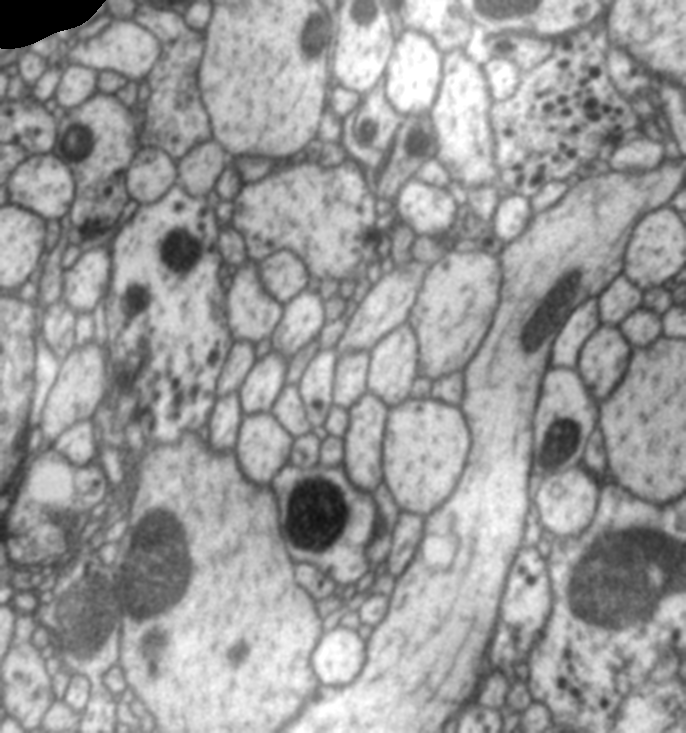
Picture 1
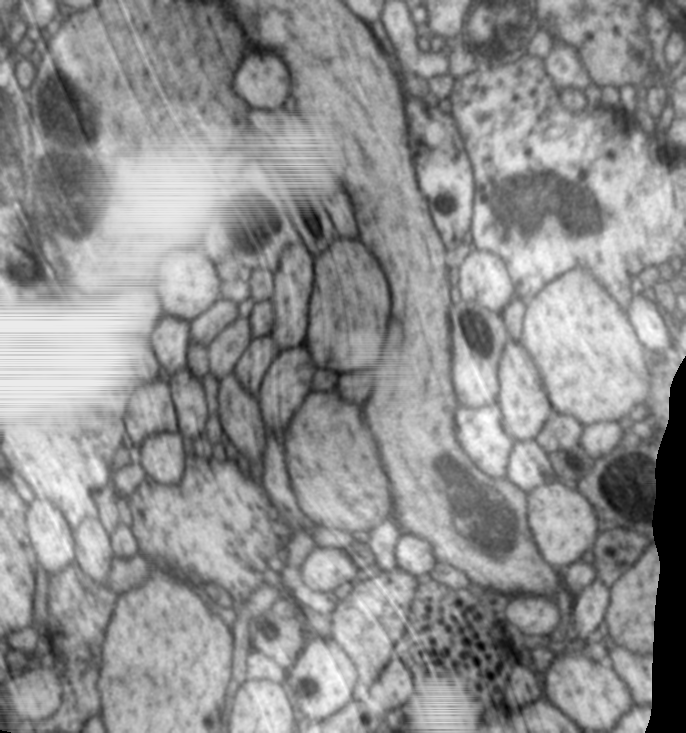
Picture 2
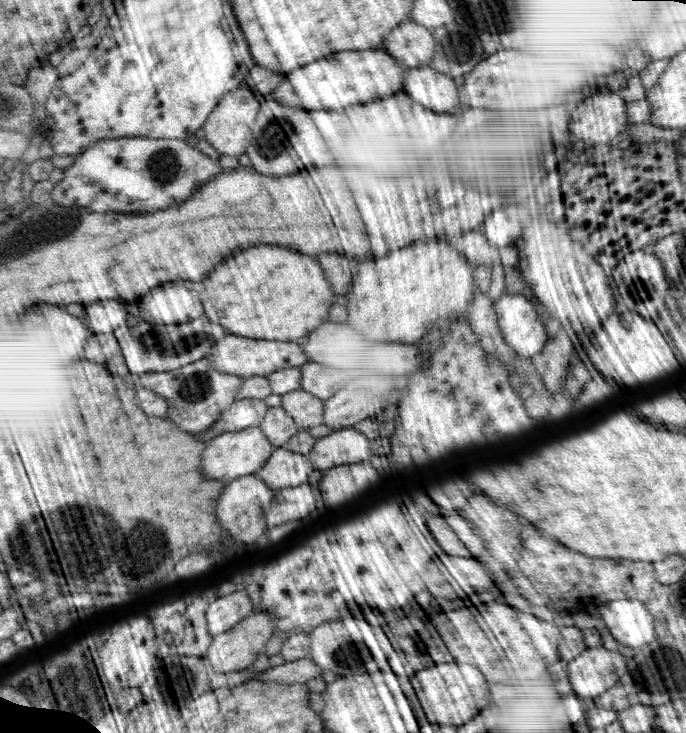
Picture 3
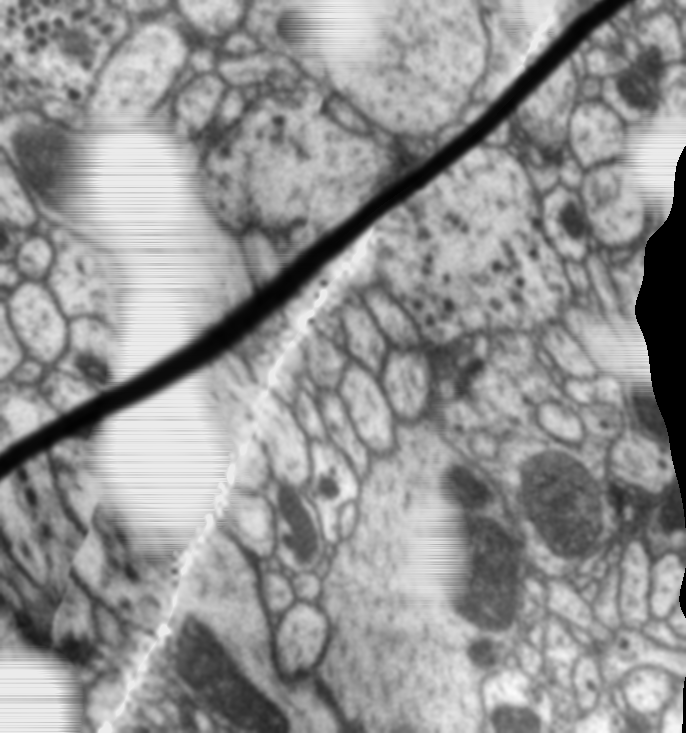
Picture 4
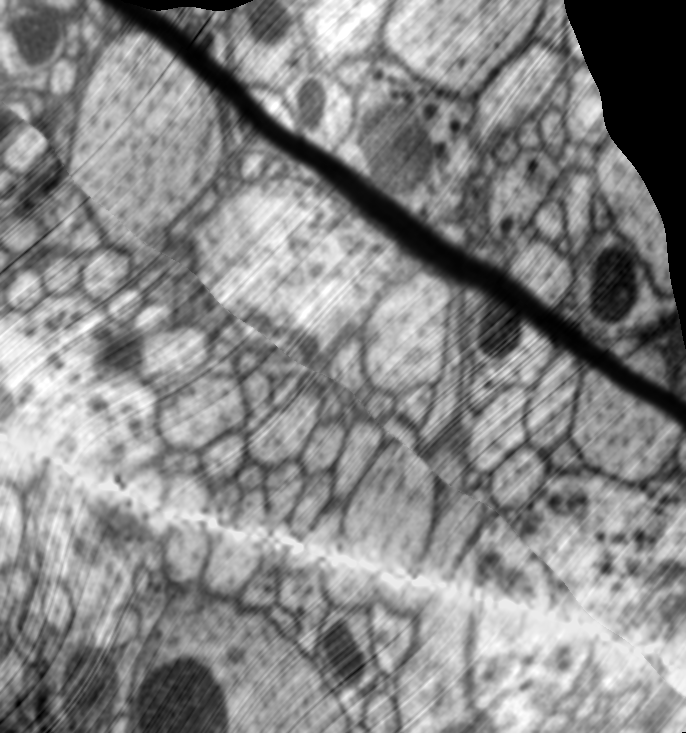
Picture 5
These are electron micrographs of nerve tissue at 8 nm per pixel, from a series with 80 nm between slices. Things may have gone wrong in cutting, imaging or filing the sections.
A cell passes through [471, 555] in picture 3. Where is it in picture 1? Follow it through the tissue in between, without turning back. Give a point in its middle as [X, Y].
[197, 172]

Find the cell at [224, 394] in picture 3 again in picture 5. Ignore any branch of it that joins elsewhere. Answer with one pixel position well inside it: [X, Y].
[304, 596]

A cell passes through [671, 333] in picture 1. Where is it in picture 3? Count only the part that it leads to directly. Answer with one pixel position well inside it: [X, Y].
[431, 11]

